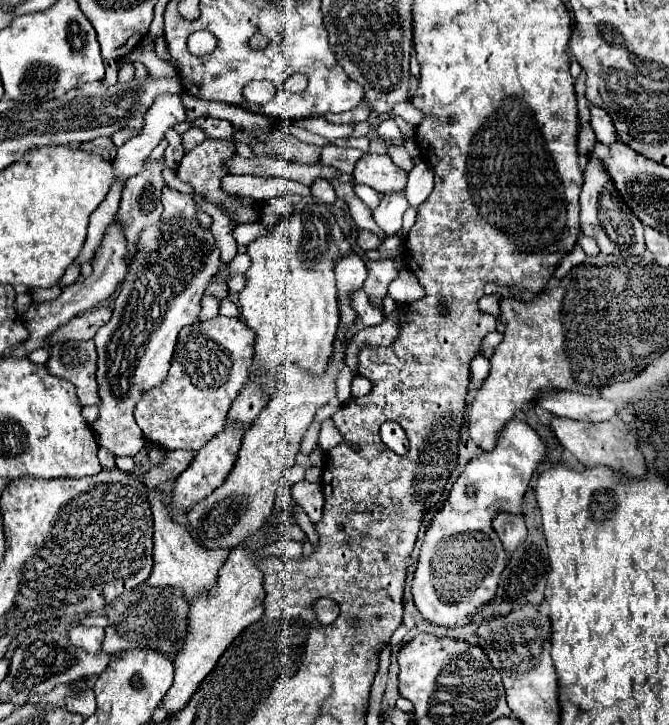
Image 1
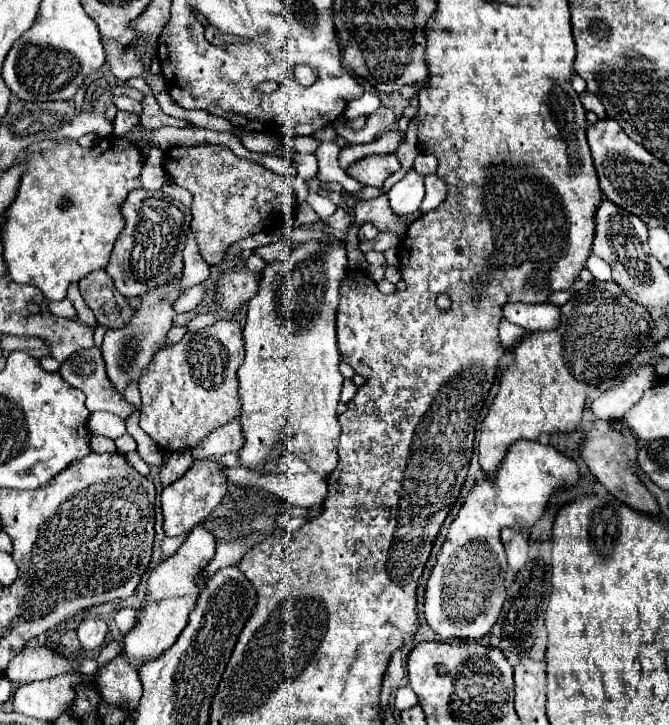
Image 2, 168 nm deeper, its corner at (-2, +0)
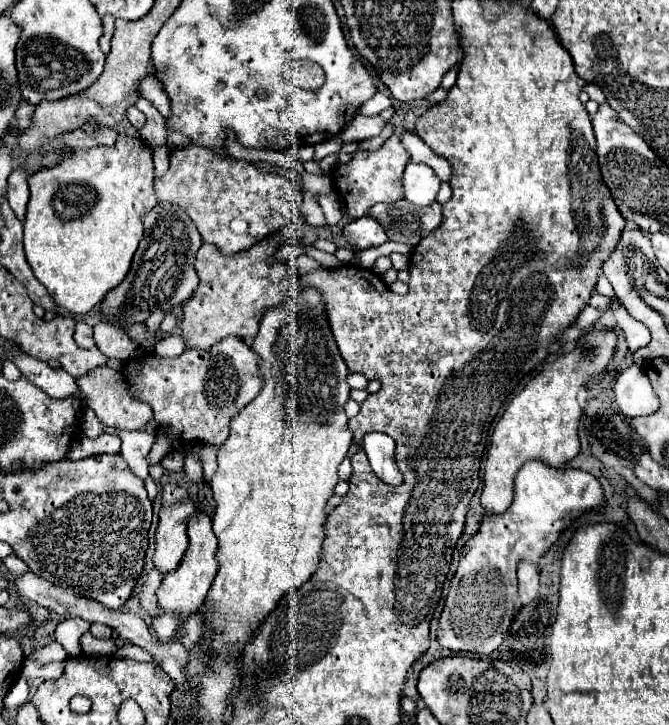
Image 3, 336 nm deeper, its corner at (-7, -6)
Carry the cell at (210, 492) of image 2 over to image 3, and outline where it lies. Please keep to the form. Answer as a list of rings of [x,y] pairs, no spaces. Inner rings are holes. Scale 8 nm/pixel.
[[[194,501],[176,503],[160,509],[158,529],[156,529],[156,547],[154,547],[154,567],[168,575],[180,565],[180,559],[186,553],[188,537],[186,537],[186,519],[196,511]]]

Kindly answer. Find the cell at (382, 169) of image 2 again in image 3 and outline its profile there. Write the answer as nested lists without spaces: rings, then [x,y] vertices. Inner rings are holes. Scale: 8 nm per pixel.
[[[392,135],[380,149],[376,149],[376,151],[358,149],[356,153],[352,153],[350,163],[336,165],[334,173],[332,173],[332,181],[334,181],[336,193],[340,193],[346,213],[350,217],[358,219],[358,217],[368,215],[368,209],[376,203],[394,203],[394,201],[402,199],[404,197],[402,173],[404,173],[408,159],[410,159],[410,155],[400,143],[400,135]]]

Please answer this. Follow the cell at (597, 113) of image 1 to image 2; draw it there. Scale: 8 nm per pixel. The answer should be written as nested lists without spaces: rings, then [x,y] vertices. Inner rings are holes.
[[[583,93],[583,95],[581,95],[581,103],[583,103],[583,107],[585,107],[587,111],[593,111],[597,117],[607,117],[601,101],[599,101],[593,93]]]

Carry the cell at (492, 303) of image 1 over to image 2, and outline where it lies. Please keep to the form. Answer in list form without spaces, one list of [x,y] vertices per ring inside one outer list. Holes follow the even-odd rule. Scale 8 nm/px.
[[[505,303],[503,317],[527,331],[553,329],[559,325],[559,307],[555,305],[529,305],[529,303]]]

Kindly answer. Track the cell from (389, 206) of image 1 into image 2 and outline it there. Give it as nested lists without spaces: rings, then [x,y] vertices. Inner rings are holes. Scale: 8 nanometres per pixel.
[[[411,169],[399,183],[395,183],[389,191],[389,205],[395,215],[415,213],[423,201],[423,175]]]

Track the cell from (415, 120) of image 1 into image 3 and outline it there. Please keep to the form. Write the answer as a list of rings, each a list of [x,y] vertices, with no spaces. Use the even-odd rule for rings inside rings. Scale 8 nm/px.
[[[356,115],[354,121],[352,121],[338,137],[340,137],[344,143],[364,141],[364,139],[370,139],[370,137],[380,135],[380,131],[382,131],[384,125],[386,125],[386,121],[384,121],[380,115],[374,115],[374,117]]]

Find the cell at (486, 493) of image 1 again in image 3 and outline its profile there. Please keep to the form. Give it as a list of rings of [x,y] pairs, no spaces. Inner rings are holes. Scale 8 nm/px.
[[[528,461],[516,475],[514,503],[502,515],[486,515],[480,523],[478,533],[466,543],[460,553],[460,565],[452,579],[452,587],[444,605],[444,613],[438,623],[438,643],[454,653],[470,651],[478,655],[492,653],[506,637],[514,613],[518,611],[518,579],[516,569],[520,561],[538,563],[538,559],[558,541],[558,537],[568,529],[568,525],[584,511],[596,511],[604,505],[604,493],[598,479],[586,471],[578,469],[552,469],[540,461]]]

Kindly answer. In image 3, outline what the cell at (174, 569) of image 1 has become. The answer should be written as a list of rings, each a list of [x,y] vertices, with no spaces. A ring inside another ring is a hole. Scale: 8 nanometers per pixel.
[[[72,617],[72,619],[66,619],[66,621],[60,621],[58,623],[58,627],[54,631],[54,637],[68,651],[68,655],[74,657],[74,655],[80,655],[82,653],[80,637],[88,629],[90,629],[90,623],[88,621],[82,621],[78,617]]]

